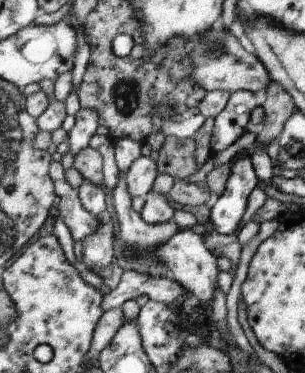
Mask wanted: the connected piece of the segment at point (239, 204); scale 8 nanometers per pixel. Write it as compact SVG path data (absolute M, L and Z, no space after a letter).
M241 150L231 159L231 174L225 192L211 208L211 222L219 234L231 234L239 228L243 214L247 210L249 196L257 188L260 178L256 173L251 153Z

